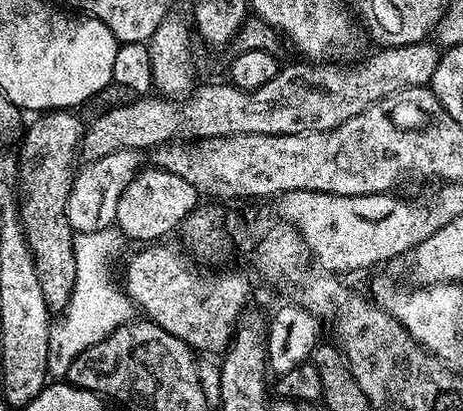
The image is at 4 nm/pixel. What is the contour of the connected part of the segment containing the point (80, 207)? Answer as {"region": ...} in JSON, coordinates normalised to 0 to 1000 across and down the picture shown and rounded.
{"region":[[[248,367],[216,387],[181,394],[162,418],[162,438],[140,499],[140,528],[156,564],[181,572],[203,562],[229,562],[248,543],[255,484],[292,428],[300,399],[287,367]]]}

